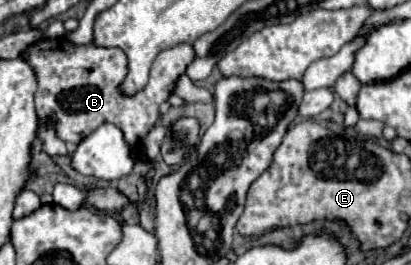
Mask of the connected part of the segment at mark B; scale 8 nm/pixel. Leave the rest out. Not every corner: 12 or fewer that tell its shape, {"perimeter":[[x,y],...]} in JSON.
{"perimeter":[[39,39],[21,53],[39,81],[39,125],[81,143],[113,123],[137,145],[193,61],[161,51],[135,95],[117,47]]}

